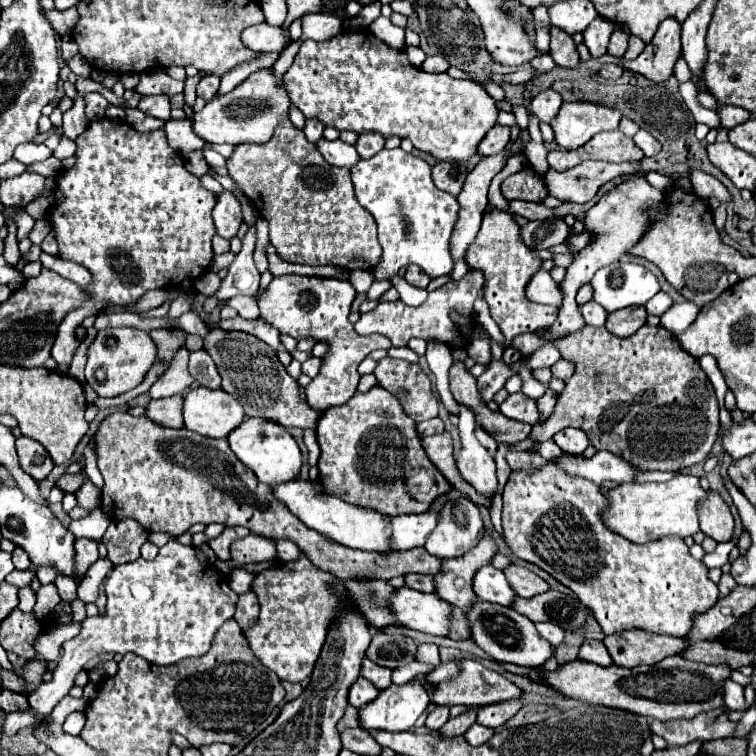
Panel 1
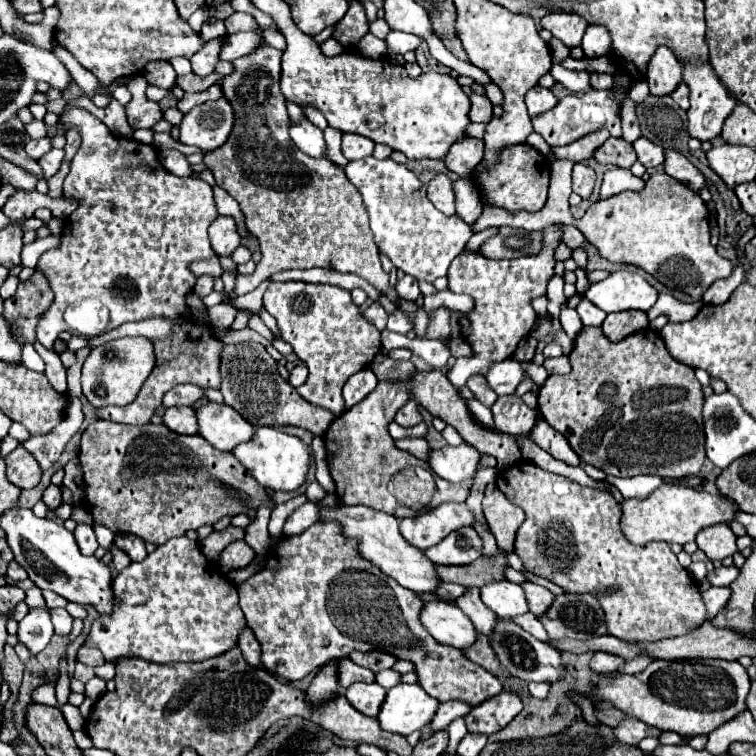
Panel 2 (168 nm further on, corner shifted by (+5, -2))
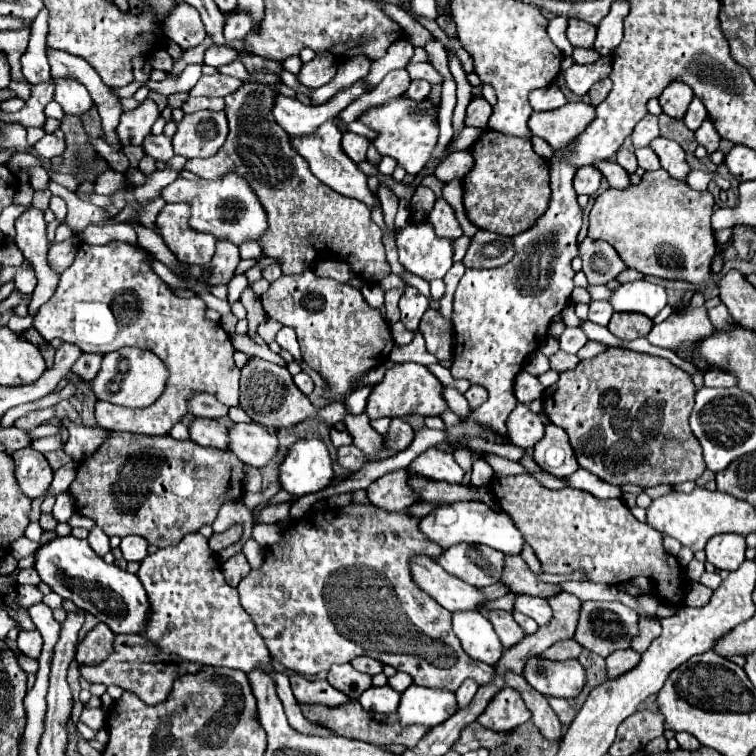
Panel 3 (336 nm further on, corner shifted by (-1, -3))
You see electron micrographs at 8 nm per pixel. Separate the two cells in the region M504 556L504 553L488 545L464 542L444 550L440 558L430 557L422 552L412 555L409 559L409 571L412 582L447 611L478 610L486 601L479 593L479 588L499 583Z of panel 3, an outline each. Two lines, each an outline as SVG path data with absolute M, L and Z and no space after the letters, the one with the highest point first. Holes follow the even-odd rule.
M464 542L444 550L437 561L446 572L481 588L499 583L504 556L488 545Z
M420 552L409 559L412 582L450 612L478 610L485 603L479 588L446 572L437 558Z

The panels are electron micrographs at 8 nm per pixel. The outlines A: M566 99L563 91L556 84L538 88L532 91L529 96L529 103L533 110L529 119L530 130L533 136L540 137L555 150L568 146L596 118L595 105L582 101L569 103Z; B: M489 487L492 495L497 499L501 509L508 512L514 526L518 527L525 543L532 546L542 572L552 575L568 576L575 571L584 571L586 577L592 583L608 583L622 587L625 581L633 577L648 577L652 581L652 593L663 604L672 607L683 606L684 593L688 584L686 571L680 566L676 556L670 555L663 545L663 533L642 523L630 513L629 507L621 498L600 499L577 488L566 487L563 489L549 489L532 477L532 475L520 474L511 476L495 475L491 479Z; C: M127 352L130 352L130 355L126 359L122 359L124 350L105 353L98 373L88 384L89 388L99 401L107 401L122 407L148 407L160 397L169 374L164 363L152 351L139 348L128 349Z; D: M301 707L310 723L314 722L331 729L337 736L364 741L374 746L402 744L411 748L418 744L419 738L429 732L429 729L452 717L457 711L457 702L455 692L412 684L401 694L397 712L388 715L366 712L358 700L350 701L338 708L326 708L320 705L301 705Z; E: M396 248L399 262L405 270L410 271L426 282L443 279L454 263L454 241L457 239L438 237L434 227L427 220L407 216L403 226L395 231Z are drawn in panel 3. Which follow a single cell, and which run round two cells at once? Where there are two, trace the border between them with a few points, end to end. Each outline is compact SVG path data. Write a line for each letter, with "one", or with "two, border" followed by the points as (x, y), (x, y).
A: two, border (567, 102), (552, 110), (533, 112)
B: one
C: one
D: two, border (397, 712), (397, 721), (403, 727), (420, 724), (428, 729)
E: one

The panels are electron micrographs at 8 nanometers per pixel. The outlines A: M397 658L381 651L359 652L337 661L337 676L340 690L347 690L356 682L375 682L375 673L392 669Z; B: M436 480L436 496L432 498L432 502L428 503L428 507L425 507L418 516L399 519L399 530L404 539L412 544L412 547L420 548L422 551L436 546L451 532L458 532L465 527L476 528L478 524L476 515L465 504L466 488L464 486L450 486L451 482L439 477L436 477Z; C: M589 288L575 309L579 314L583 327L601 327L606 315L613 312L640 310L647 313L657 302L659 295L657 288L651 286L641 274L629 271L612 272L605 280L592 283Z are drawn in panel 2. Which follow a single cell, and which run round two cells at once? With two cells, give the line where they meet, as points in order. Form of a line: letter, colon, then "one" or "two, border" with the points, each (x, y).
A: two, border (348, 657), (361, 665), (374, 673)
B: two, border (465, 502), (446, 501), (439, 503), (431, 509), (424, 510)
C: two, border (584, 297), (596, 305), (607, 313)

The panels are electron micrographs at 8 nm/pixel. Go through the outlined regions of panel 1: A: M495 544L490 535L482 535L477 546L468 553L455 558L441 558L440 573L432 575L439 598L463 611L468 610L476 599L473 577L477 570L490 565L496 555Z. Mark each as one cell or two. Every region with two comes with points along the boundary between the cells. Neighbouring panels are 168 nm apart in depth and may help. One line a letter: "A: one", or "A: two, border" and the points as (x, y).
A: one

